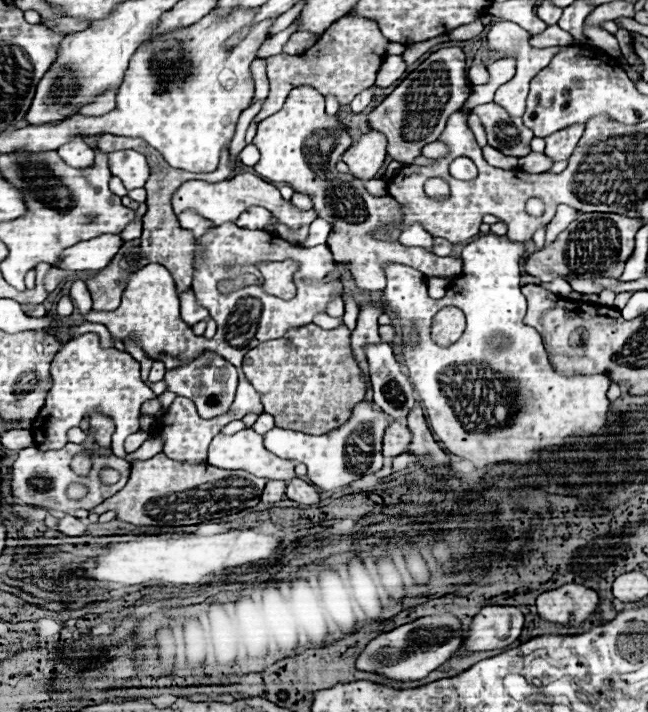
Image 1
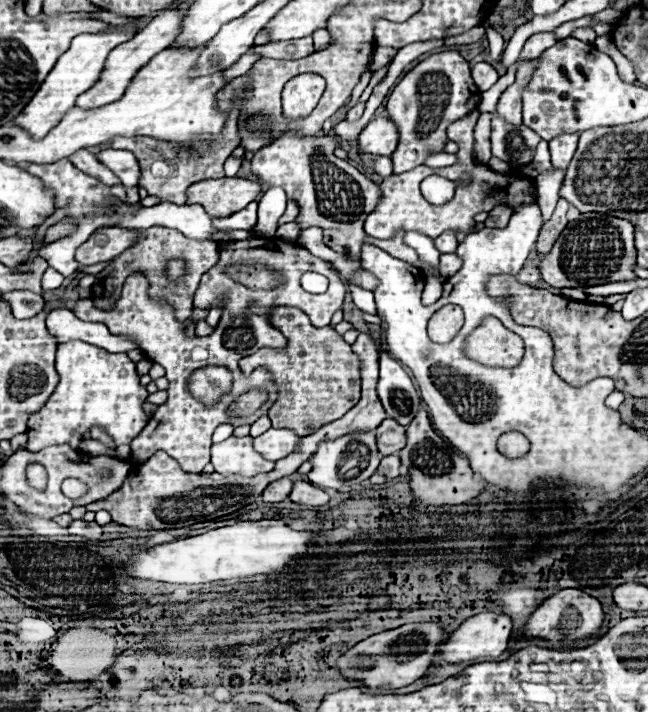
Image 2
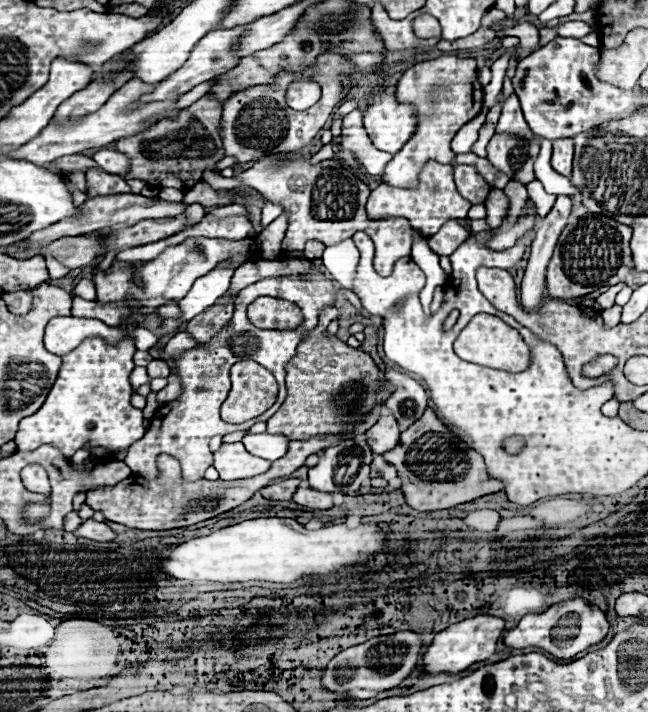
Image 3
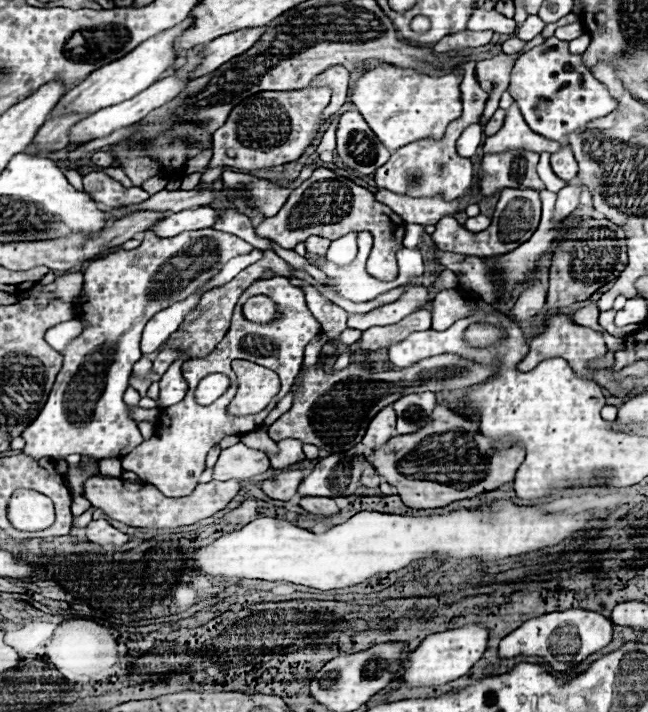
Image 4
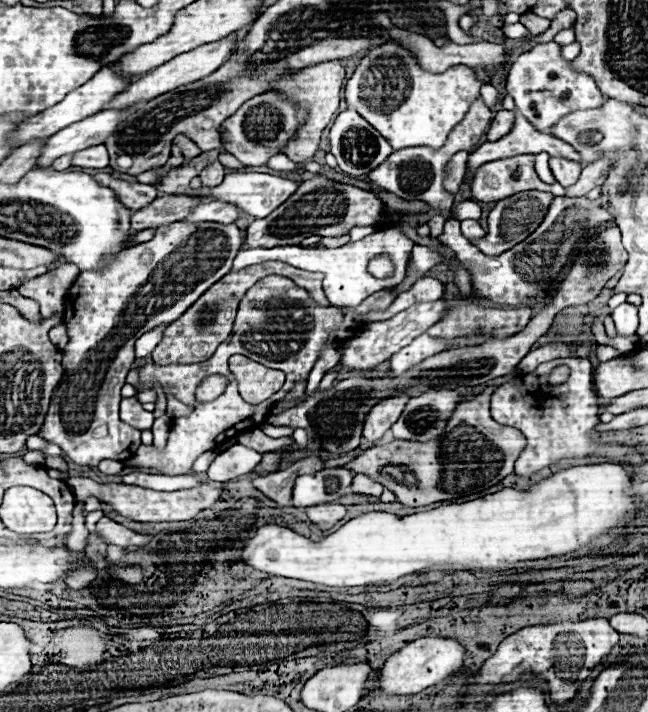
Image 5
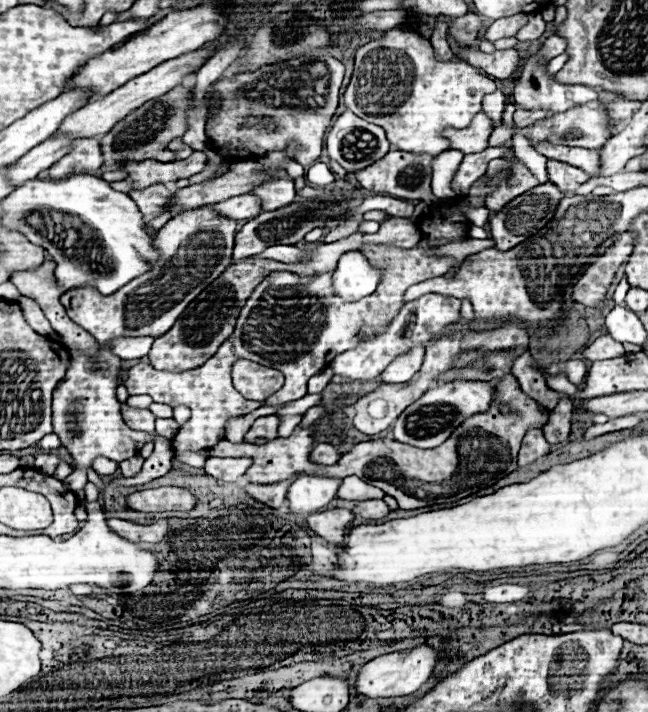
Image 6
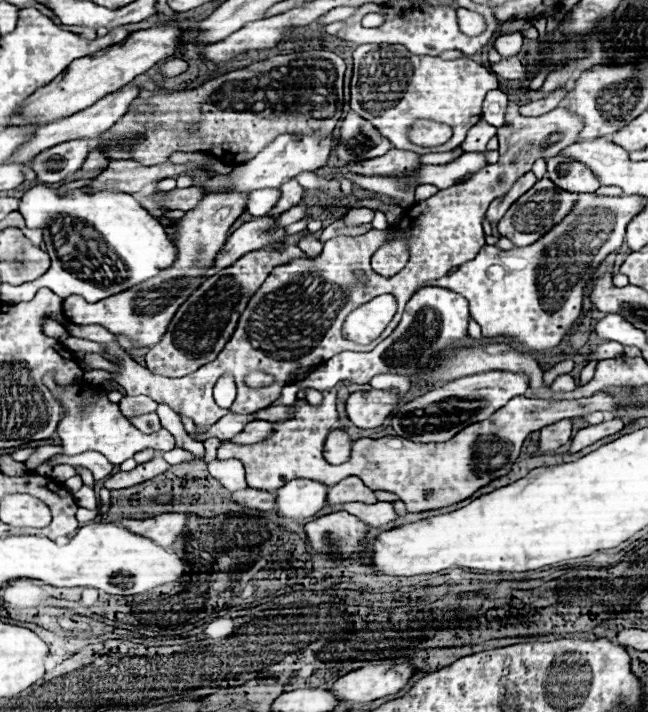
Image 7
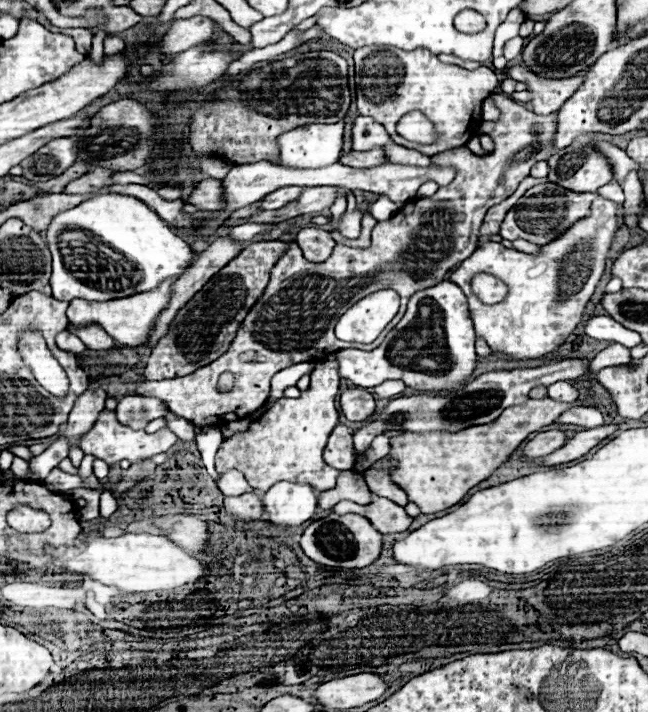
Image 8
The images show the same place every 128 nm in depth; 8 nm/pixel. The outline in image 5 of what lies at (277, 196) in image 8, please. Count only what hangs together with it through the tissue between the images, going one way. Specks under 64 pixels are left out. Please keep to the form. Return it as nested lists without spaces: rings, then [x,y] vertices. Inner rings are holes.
[[[208,202],[198,204],[192,214],[186,218],[186,222],[220,222],[220,224],[232,224],[238,220],[242,210],[238,206],[230,206],[228,202]]]

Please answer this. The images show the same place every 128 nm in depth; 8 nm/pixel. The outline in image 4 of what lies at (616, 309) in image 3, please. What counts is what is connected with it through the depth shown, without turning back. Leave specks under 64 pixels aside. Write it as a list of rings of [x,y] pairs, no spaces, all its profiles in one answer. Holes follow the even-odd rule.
[[[608,310],[608,312],[600,312],[600,326],[606,328],[606,332],[610,332],[612,336],[624,336],[620,328],[614,326],[614,314],[616,310]]]

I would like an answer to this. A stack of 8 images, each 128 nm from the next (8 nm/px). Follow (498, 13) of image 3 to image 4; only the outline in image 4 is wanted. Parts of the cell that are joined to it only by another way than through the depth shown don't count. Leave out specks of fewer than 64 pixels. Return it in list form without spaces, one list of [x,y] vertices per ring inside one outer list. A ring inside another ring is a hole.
[[[474,10],[474,16],[468,20],[468,30],[494,30],[498,34],[514,34],[516,22],[512,18],[506,18],[498,14],[496,10]]]

